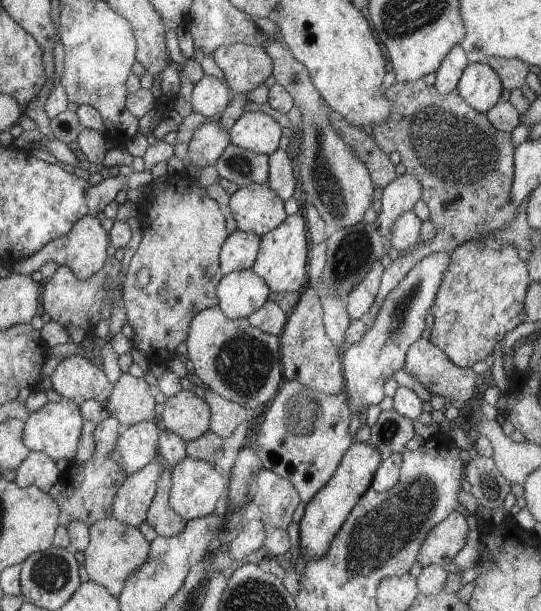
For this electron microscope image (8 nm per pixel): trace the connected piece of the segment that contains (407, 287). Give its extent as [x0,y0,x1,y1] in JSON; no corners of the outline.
[340,251,450,411]

